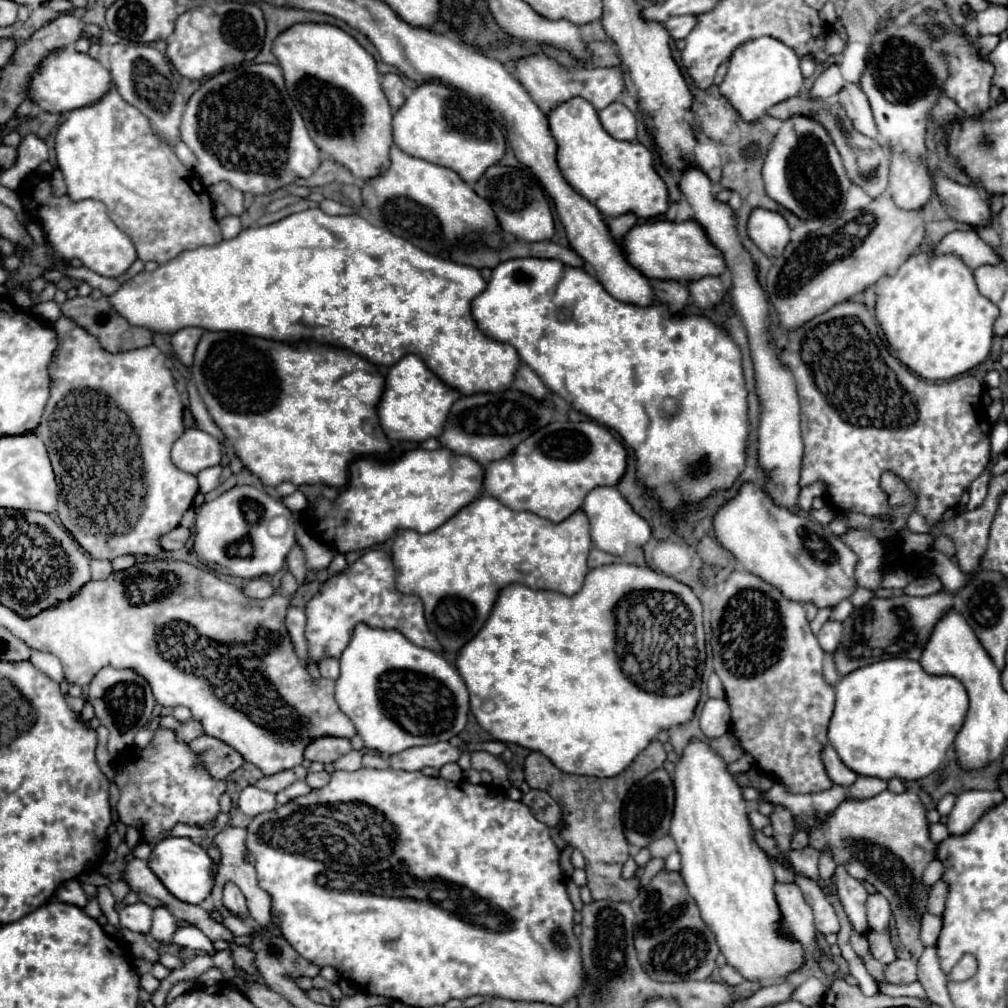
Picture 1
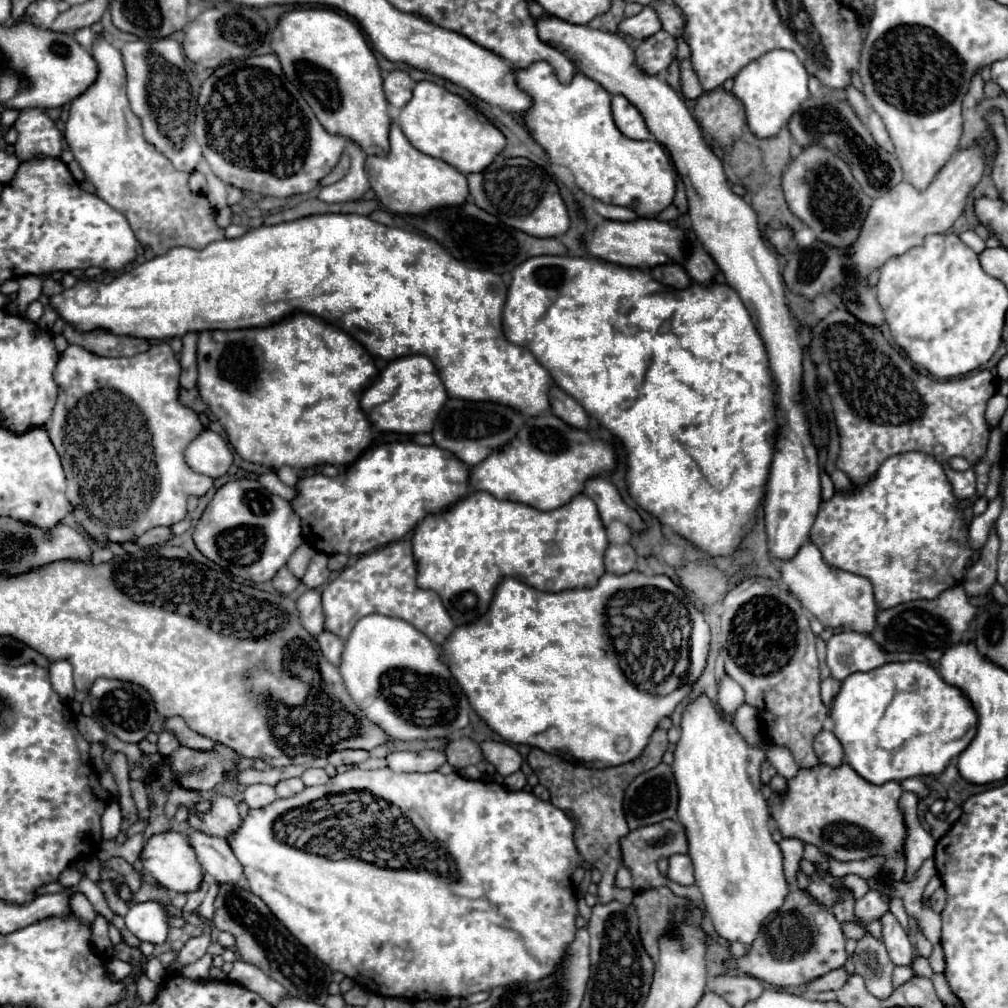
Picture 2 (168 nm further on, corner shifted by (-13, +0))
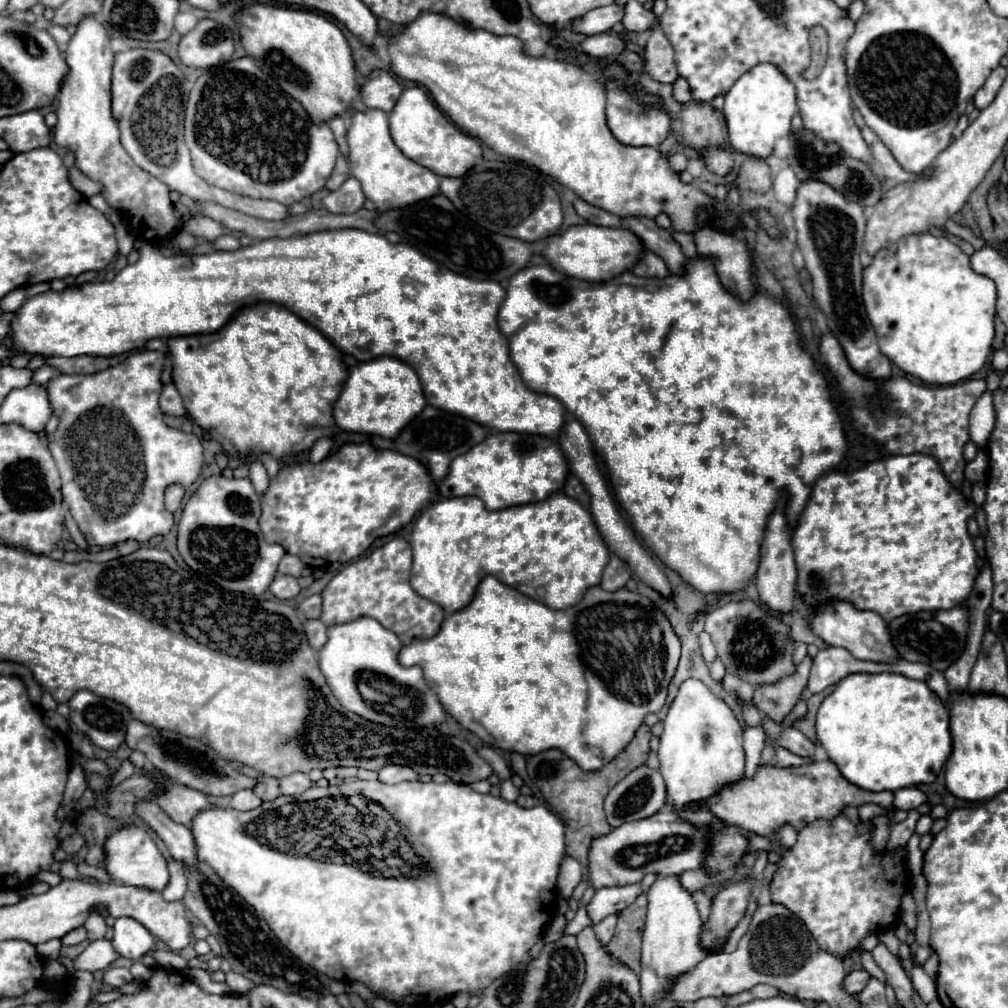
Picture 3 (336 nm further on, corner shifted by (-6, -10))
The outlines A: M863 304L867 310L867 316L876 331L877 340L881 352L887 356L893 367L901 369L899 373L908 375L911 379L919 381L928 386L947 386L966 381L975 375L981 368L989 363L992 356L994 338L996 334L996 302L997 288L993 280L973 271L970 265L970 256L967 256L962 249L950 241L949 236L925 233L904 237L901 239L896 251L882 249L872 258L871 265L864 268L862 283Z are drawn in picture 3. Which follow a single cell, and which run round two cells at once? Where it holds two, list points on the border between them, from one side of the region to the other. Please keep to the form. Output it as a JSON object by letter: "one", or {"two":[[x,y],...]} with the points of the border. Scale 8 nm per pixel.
{"A":"one"}

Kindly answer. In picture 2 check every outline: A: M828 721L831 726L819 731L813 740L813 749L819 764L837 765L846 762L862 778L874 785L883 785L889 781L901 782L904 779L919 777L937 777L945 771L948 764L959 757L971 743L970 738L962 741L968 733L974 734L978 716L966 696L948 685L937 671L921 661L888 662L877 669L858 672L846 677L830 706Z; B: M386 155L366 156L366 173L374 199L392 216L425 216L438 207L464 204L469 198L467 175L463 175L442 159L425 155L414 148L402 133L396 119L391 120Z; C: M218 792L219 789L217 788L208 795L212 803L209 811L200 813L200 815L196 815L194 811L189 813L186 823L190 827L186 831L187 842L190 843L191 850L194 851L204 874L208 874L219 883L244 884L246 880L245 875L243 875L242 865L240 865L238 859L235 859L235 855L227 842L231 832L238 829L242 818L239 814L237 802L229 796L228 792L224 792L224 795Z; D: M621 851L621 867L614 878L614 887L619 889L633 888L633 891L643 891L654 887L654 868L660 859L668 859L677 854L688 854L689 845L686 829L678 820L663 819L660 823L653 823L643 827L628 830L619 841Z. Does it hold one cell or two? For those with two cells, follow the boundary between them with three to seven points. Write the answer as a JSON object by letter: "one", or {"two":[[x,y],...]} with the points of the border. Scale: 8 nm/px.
{"A":{"two":[[830,728],[830,731],[841,744],[845,761]]},"B":"one","C":{"two":[[190,829],[201,830],[226,840]]},"D":{"two":[[621,866],[629,871],[633,887]]}}

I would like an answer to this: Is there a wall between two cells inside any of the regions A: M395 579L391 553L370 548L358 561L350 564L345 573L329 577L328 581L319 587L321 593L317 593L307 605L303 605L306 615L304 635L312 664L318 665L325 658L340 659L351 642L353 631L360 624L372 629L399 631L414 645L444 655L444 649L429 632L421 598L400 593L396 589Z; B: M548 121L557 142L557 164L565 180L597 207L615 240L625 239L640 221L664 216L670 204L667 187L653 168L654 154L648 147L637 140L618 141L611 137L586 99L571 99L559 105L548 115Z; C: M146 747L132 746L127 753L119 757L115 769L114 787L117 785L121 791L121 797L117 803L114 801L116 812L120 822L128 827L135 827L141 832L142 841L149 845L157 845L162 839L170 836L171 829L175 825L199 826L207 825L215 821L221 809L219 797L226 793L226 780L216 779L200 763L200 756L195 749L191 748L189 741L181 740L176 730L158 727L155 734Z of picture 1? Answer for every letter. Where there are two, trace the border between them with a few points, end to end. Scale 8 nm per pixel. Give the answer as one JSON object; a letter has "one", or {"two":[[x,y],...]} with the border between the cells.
{"A":"one","B":{"two":[[606,219],[632,212],[639,221]]},"C":"one"}

